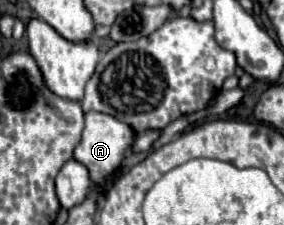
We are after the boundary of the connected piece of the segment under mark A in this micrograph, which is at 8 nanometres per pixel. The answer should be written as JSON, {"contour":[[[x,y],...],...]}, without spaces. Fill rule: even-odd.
{"contour":[[[87,112],[85,114],[85,128],[83,128],[83,136],[79,140],[79,144],[75,146],[75,160],[81,162],[91,176],[93,184],[103,184],[113,170],[121,164],[123,156],[127,154],[129,146],[133,144],[133,128],[125,126],[125,122],[109,116],[109,114],[99,114],[99,112]]]}

